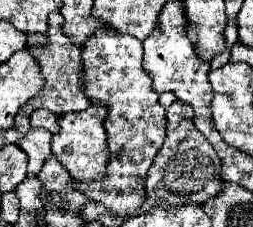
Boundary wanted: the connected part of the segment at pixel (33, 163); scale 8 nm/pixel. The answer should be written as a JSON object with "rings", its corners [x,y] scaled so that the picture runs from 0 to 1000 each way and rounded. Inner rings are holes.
{"rings":[[[123,564],[115,590],[67,626],[67,643],[115,687],[115,767],[154,767],[178,705],[209,678],[202,670],[202,608],[209,590],[194,590],[186,573],[146,573],[146,564]]]}

